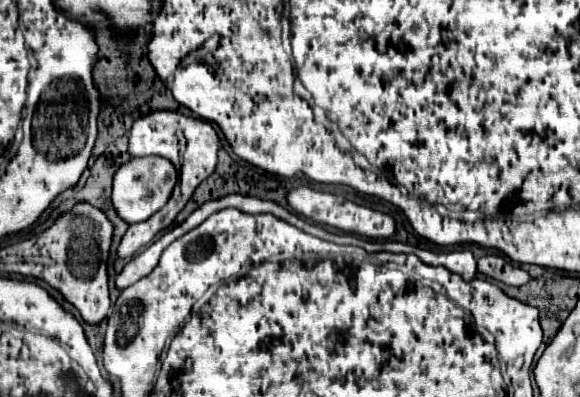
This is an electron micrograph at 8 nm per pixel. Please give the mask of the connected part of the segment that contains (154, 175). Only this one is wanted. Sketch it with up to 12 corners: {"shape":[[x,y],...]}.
{"shape":[[132,157],[112,185],[128,225],[160,211],[176,185],[162,157]]}

